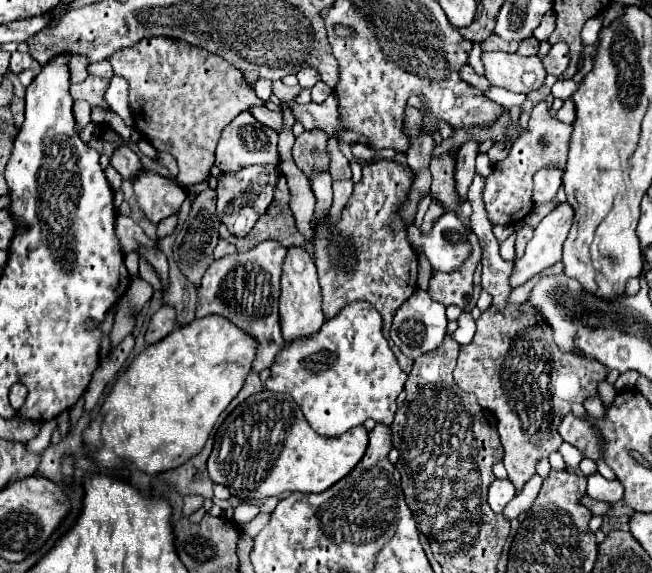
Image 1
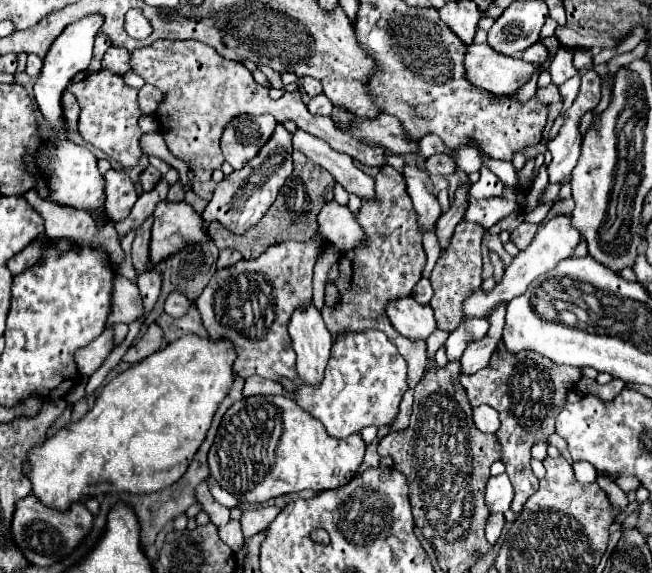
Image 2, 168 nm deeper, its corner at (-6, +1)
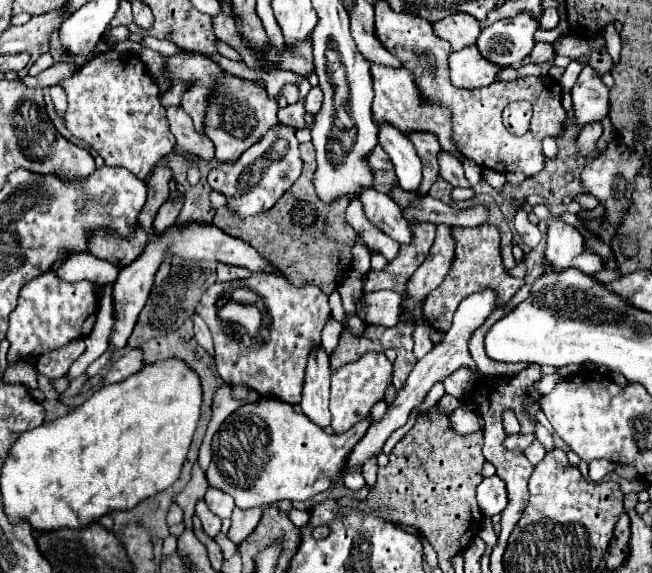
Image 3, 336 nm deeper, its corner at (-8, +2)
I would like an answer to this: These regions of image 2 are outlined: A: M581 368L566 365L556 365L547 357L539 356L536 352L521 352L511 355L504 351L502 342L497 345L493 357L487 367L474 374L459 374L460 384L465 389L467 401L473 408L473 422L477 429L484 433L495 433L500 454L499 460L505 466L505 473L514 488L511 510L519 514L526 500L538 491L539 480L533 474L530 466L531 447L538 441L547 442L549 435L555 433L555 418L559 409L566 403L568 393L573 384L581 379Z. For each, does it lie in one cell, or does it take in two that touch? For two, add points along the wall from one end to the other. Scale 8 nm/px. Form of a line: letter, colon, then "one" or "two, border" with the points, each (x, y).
A: two, border (473, 408), (481, 404), (487, 404), (497, 413), (499, 420), (495, 434)

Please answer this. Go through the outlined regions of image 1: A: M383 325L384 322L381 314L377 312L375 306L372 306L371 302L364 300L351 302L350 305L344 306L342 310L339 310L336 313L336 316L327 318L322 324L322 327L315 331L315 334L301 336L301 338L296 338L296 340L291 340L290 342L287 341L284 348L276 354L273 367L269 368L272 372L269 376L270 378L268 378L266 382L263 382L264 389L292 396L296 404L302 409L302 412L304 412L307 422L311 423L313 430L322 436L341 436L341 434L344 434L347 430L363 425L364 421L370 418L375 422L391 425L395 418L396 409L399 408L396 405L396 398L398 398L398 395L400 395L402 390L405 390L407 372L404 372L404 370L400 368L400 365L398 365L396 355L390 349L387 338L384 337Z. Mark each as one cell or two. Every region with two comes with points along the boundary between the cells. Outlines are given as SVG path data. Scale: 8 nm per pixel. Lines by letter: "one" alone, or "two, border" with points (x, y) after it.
A: one

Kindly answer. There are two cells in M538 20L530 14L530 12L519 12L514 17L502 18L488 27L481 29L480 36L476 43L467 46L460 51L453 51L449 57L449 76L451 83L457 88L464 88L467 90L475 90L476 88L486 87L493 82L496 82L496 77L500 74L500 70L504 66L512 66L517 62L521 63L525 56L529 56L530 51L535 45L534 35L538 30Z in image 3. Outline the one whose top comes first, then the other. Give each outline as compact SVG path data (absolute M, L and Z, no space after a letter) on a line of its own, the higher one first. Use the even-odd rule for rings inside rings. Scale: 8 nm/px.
M519 12L514 17L502 18L481 29L476 41L480 55L500 67L521 63L535 45L534 35L538 20L530 12Z
M476 43L460 51L453 51L449 57L449 76L457 88L475 90L496 82L502 67L480 55Z

